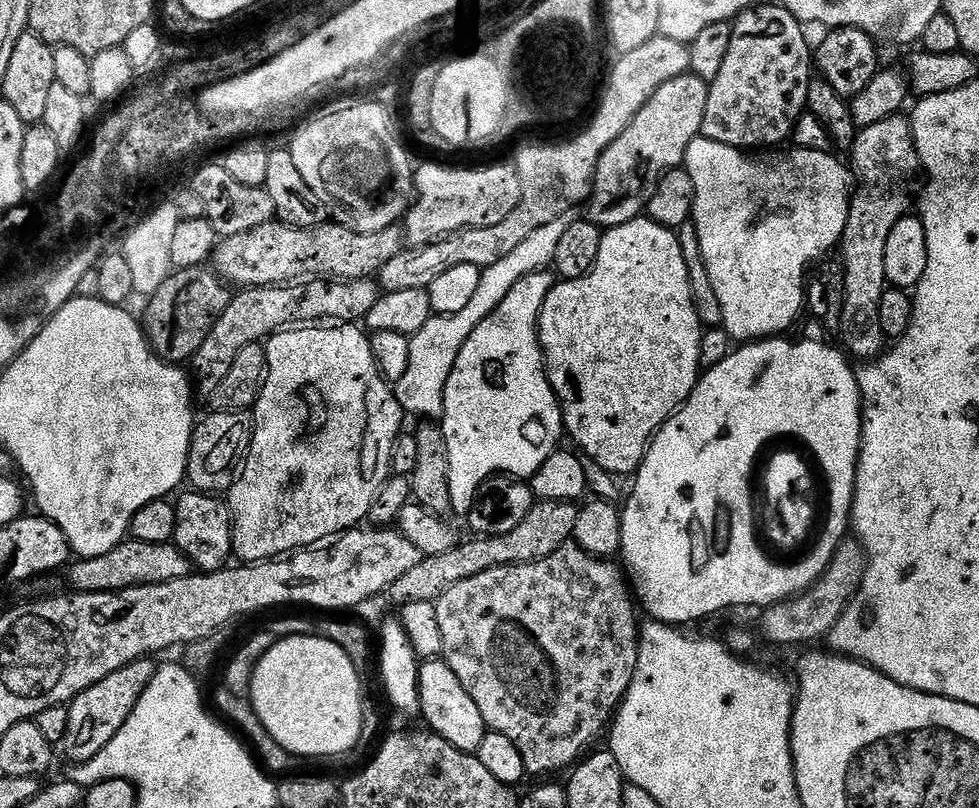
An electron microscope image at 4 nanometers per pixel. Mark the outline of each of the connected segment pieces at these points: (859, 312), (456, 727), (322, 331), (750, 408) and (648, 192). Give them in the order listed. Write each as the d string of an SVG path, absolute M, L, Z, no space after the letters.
M903 115L891 116L886 118L886 122L859 129L850 155L850 167L858 187L852 197L852 209L842 241L844 284L838 309L840 336L844 339L843 347L857 361L871 362L886 348L886 337L878 322L878 306L888 284L886 242L890 242L894 226L913 211L921 195L922 169L911 123Z
M442 658L425 660L420 665L420 710L419 715L429 729L436 735L446 738L450 746L458 746L458 750L475 753L482 746L485 734L484 719L478 711L478 706L462 690L462 682L458 682L458 674L450 670L450 666Z
M344 322L339 326L293 326L268 337L268 374L264 378L264 388L260 391L260 397L256 400L252 444L236 477L236 483L226 496L226 503L232 510L232 551L237 561L259 562L280 558L301 548L319 545L329 538L339 536L341 532L357 527L367 517L370 502L374 502L380 487L390 479L392 447L396 444L397 436L401 435L403 428L400 427L403 426L404 420L406 421L406 413L400 407L393 385L384 379L374 362L374 354L368 341L369 333L363 327L356 327L360 326L352 322Z
M765 338L755 342L745 343L737 347L718 366L707 369L696 382L696 389L688 395L688 401L670 417L667 422L660 427L660 431L652 437L651 444L648 445L648 452L644 455L644 461L640 463L638 471L635 473L634 481L636 485L632 488L632 497L628 500L628 505L623 505L620 521L622 522L622 542L620 543L619 555L624 556L622 567L630 581L630 587L634 593L635 599L649 613L651 619L659 620L662 624L671 624L673 626L685 626L692 624L695 620L704 620L707 616L712 616L715 612L720 612L723 608L748 608L751 604L760 604L767 606L777 604L783 600L789 600L791 596L798 596L800 593L812 587L818 582L818 578L830 566L838 546L850 532L850 521L852 518L852 500L856 497L856 467L860 458L860 439L864 429L864 406L860 403L860 382L857 369L852 369L853 361L839 347L831 348L828 344L819 344L816 340L784 340L788 338Z
M685 74L663 84L650 102L642 106L630 126L610 142L598 162L592 179L592 195L586 201L587 219L607 230L637 219L649 207L661 177L683 165L688 143L700 135L708 86L709 81Z

